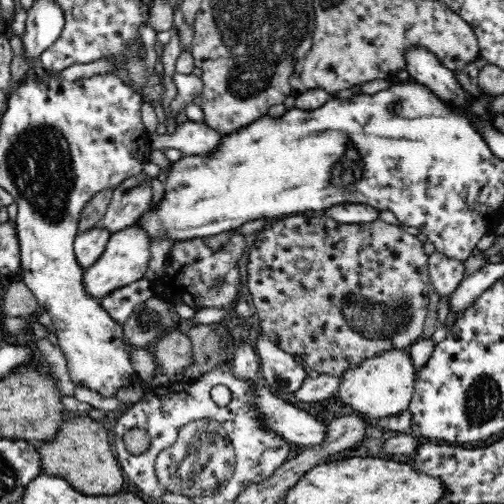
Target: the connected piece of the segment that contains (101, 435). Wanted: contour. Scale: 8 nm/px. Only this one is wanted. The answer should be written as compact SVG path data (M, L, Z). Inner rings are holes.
M92 415L64 420L54 440L40 440L33 447L40 455L41 473L64 477L78 492L102 496L125 490L123 470L112 454L108 432L98 418L97 422L96 417L92 420Z

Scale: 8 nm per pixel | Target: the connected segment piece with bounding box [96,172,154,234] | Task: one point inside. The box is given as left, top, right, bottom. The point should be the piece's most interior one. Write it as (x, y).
(130, 198)

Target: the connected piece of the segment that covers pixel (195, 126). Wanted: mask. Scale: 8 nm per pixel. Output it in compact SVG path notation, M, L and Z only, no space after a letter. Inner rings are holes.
M183 118L179 120L173 134L153 133L150 135L154 150L176 148L183 155L211 155L219 145L222 134L210 128L205 121L196 122Z

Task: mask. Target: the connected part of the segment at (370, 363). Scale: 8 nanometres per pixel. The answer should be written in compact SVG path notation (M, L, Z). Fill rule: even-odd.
M408 349L386 350L368 360L362 360L356 368L350 368L341 378L338 388L342 402L350 404L354 411L369 418L388 418L409 410L415 391L417 371Z

